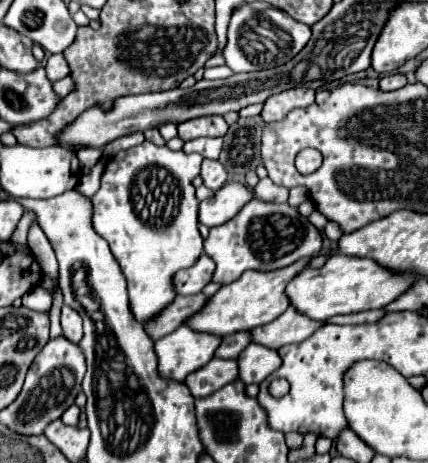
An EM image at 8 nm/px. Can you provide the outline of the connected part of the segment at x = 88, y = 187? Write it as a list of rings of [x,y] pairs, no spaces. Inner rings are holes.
[[[98,161],[98,165],[92,169],[92,173],[90,173],[88,177],[84,177],[84,179],[78,183],[76,191],[80,189],[80,193],[82,193],[84,197],[90,199],[90,197],[100,189],[100,177],[102,177],[102,171],[104,171],[104,161]]]

